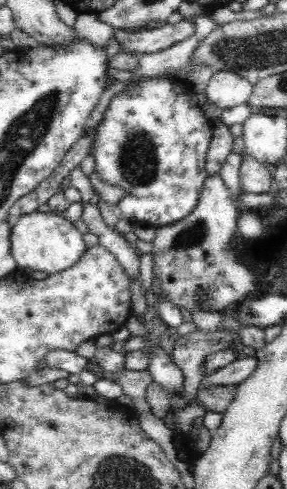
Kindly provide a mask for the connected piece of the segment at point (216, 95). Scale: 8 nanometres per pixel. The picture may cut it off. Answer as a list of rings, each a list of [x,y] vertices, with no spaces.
[[[216,71],[209,81],[205,94],[209,99],[208,103],[225,110],[247,104],[252,92],[253,85],[248,80],[233,72]]]

